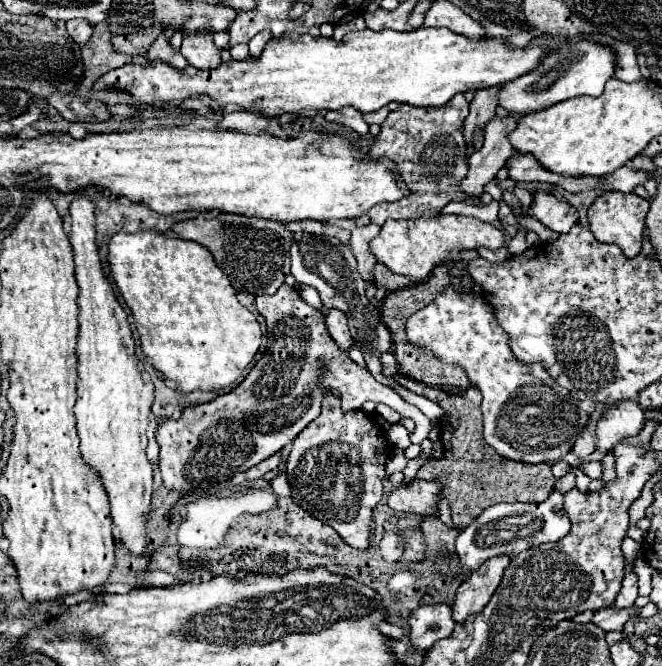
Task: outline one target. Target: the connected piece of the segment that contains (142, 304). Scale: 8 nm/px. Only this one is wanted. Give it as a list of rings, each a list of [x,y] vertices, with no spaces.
[[[156,231],[134,235],[118,233],[110,239],[108,263],[118,291],[134,315],[146,359],[156,371],[164,375],[164,379],[174,381],[182,395],[192,391],[228,389],[242,377],[244,369],[258,353],[262,329],[256,315],[238,303],[236,289],[214,263],[206,247],[194,241],[164,237]]]

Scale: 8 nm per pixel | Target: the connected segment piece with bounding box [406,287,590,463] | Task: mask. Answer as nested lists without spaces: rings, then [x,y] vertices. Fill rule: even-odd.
[[[448,287],[430,305],[420,309],[406,321],[406,333],[414,345],[430,349],[446,363],[456,361],[464,371],[468,371],[468,379],[482,393],[480,409],[484,415],[484,439],[502,457],[526,463],[556,463],[572,449],[574,439],[586,429],[590,413],[580,409],[580,399],[572,397],[570,391],[562,389],[552,377],[548,377],[548,371],[542,365],[526,365],[510,353],[508,335],[498,325],[492,307],[484,299],[478,299],[472,293],[456,293],[452,287]]]

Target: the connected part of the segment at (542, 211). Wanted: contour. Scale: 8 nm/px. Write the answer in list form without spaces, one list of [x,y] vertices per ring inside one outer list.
[[[534,191],[530,215],[556,233],[568,233],[578,221],[578,211],[568,201],[560,201],[546,191]]]

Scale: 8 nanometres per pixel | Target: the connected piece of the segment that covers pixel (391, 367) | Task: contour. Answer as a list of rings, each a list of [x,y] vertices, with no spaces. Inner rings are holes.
[[[390,351],[390,353],[382,353],[380,361],[382,361],[382,375],[384,375],[386,379],[394,381],[394,383],[396,383],[396,387],[400,387],[400,383],[394,379],[396,375],[402,375],[402,373],[400,373],[400,369],[398,369],[398,363],[396,363],[394,353],[392,353],[392,351]]]

